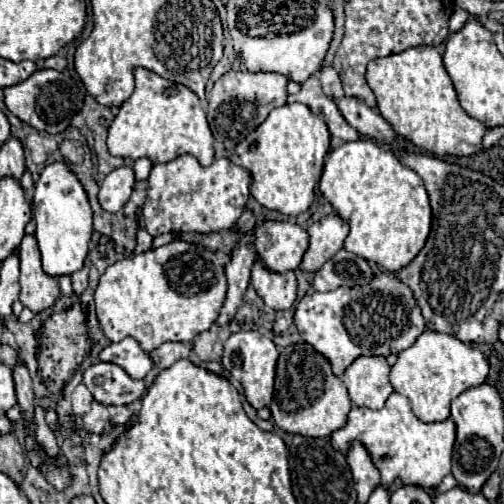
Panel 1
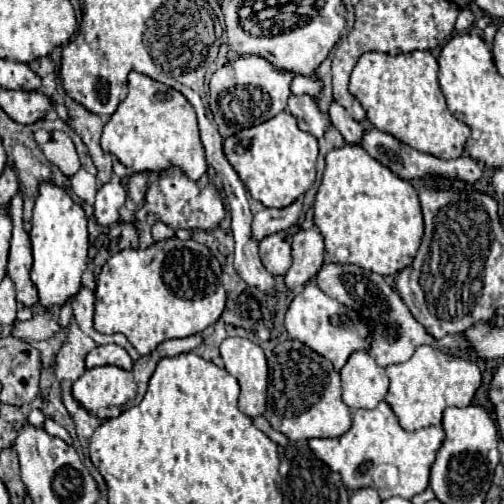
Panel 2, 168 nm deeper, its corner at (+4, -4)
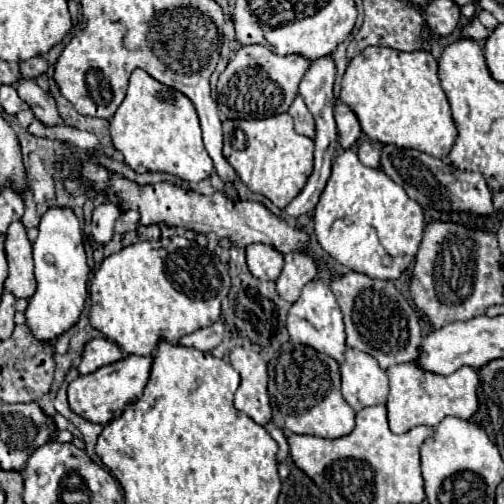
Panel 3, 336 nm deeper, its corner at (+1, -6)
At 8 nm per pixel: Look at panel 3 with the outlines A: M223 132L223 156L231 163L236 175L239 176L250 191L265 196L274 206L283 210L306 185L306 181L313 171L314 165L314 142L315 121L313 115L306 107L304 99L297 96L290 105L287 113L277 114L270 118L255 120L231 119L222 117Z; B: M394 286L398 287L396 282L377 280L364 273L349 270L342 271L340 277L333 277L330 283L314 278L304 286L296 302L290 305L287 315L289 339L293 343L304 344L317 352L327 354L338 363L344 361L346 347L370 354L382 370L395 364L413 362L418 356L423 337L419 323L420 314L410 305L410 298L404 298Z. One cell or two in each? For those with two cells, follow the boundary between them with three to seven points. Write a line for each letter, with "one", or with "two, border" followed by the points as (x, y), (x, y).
A: two, border (286, 113), (291, 117), (295, 130), (312, 139)
B: two, border (329, 283), (328, 285), (342, 314), (344, 340), (347, 346)

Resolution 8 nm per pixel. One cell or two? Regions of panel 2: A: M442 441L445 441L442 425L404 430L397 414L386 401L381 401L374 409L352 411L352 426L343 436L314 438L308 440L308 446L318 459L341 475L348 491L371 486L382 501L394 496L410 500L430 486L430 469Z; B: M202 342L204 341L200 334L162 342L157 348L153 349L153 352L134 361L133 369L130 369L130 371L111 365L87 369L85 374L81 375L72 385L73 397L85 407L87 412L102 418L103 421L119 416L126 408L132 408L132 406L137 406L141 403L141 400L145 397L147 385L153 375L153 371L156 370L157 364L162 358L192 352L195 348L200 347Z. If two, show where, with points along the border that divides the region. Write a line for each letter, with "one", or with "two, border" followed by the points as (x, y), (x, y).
A: one
B: one

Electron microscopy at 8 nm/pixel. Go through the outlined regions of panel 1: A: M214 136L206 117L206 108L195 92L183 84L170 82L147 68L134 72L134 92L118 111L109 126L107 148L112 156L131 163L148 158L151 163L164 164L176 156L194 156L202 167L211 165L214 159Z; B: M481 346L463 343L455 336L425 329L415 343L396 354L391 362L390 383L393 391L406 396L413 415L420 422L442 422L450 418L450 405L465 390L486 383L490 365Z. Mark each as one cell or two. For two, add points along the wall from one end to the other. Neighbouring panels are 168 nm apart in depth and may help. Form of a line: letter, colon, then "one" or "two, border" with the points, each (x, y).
A: one
B: one

